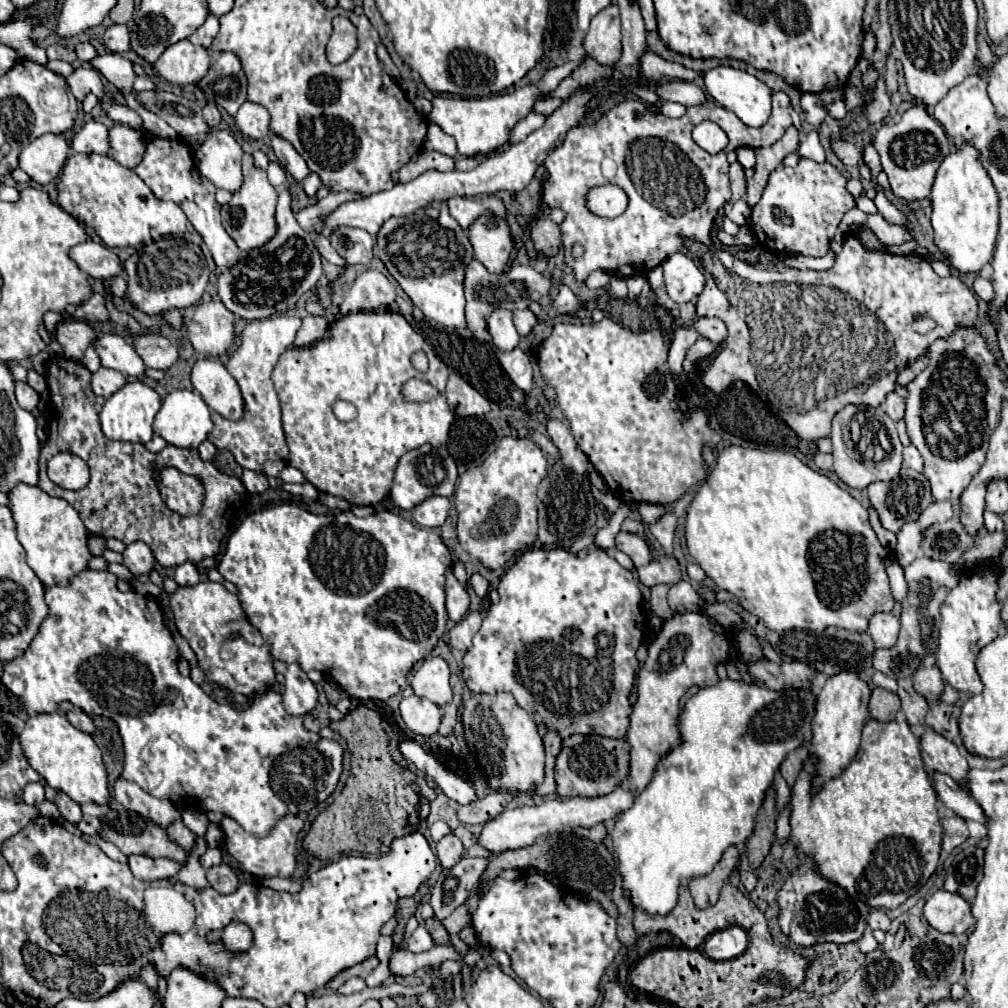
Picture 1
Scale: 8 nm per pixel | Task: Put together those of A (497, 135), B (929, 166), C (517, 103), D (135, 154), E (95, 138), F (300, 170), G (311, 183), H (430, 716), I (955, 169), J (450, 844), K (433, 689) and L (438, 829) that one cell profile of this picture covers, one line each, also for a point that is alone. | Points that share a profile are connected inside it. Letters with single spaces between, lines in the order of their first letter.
A C
B
D
E
F
G
H
I
J
K
L

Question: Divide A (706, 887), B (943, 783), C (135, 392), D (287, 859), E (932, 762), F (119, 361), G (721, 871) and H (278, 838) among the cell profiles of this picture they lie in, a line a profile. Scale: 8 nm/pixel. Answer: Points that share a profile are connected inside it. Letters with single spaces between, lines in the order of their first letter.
A G
B
C
D H
E
F

